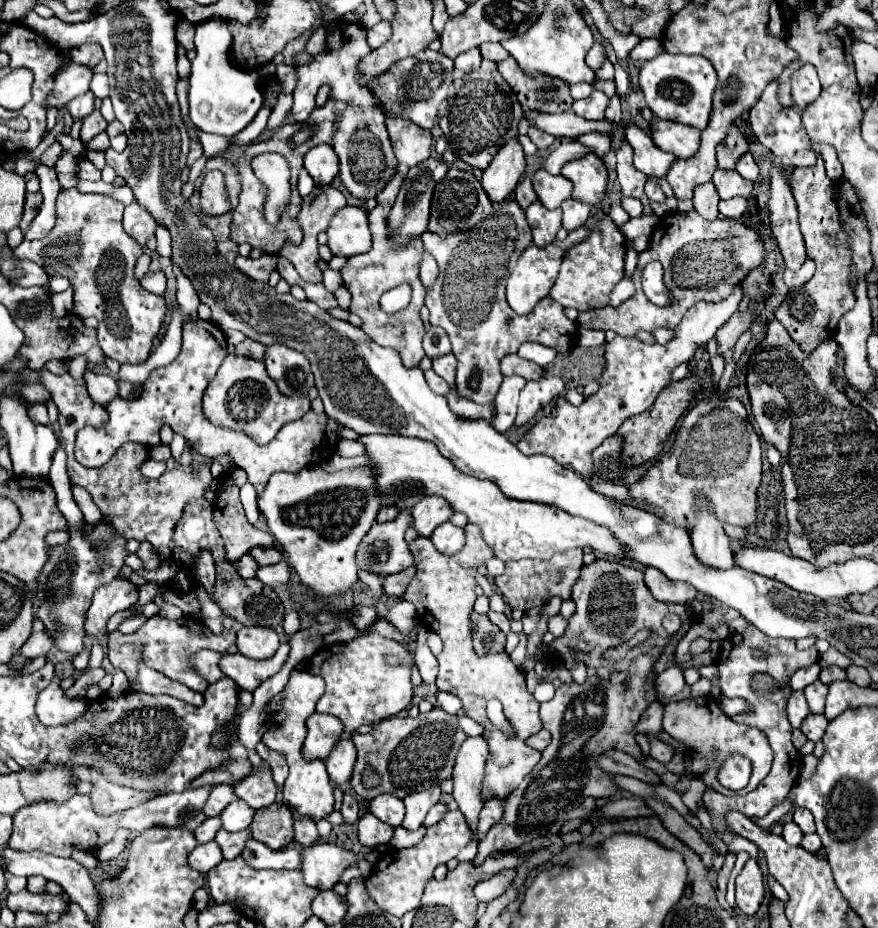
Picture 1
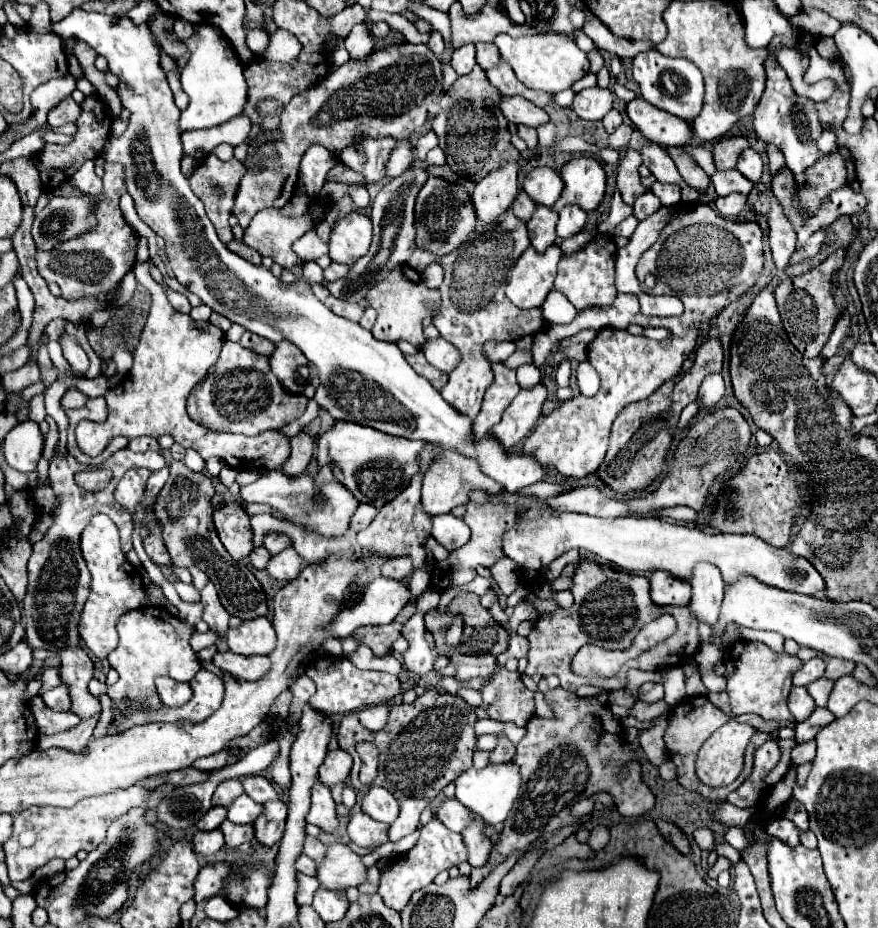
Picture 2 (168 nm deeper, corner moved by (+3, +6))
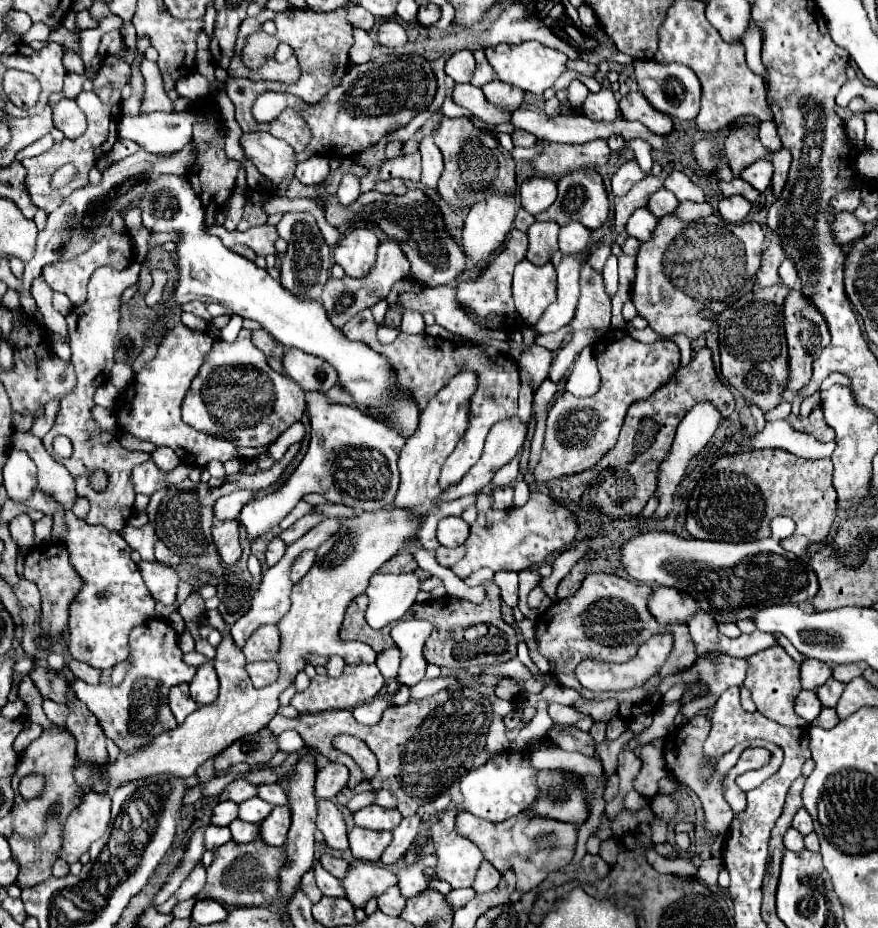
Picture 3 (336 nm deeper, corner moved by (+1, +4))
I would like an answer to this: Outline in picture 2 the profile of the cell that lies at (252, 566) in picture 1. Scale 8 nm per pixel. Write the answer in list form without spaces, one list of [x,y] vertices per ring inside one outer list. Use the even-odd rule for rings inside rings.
[[[255,547],[249,555],[247,555],[247,561],[255,567],[255,569],[265,569],[267,561],[269,561],[269,551],[265,547]]]

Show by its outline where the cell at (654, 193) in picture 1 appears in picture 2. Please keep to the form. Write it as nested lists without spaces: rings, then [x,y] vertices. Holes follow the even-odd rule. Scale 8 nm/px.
[[[645,191],[643,195],[639,195],[639,197],[635,199],[635,203],[633,203],[633,215],[643,221],[643,219],[647,219],[649,215],[653,215],[659,207],[661,207],[661,201],[659,201],[657,197],[653,197],[651,191]]]

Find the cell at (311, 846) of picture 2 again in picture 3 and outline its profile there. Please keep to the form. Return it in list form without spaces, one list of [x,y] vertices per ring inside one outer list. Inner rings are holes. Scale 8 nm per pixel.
[[[323,855],[321,857],[321,865],[331,873],[335,875],[337,879],[343,879],[347,875],[347,869],[349,869],[349,863],[345,859],[337,859],[337,857],[331,857],[331,855]]]

